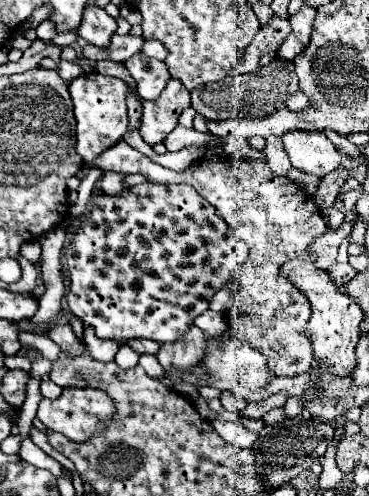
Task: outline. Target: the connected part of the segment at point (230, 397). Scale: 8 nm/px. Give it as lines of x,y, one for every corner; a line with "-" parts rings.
222,391
220,401
222,401
222,407
224,407
226,411
236,413
236,415
240,415
242,409
246,409
246,405
248,405
248,401
246,401
244,397
234,395
234,393
230,393
230,391

